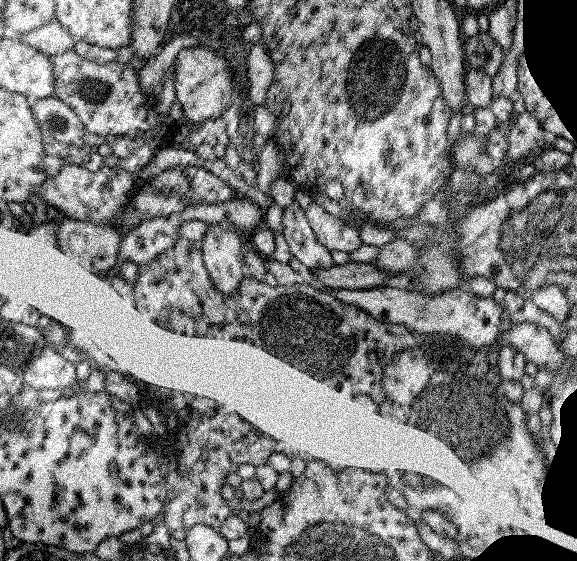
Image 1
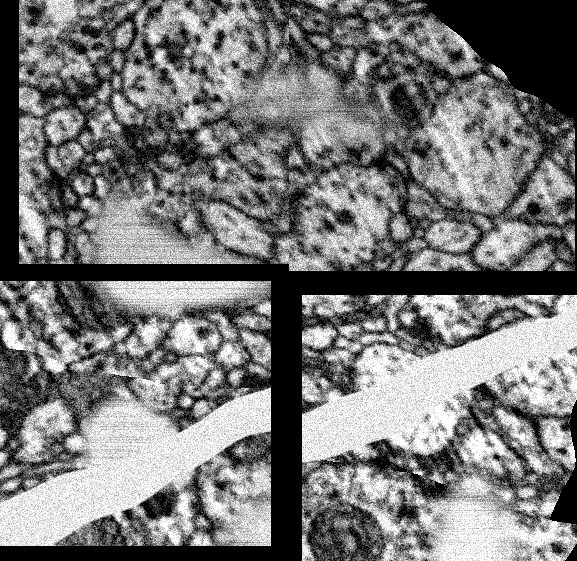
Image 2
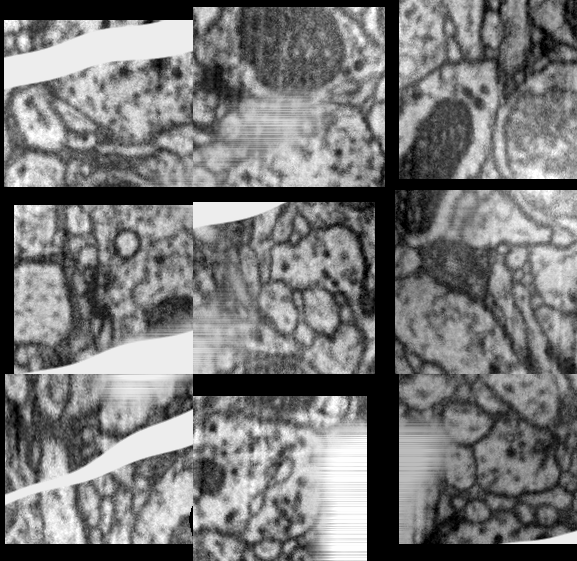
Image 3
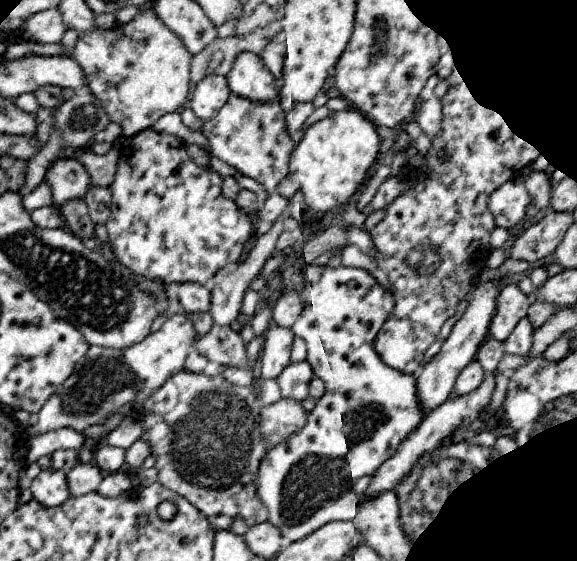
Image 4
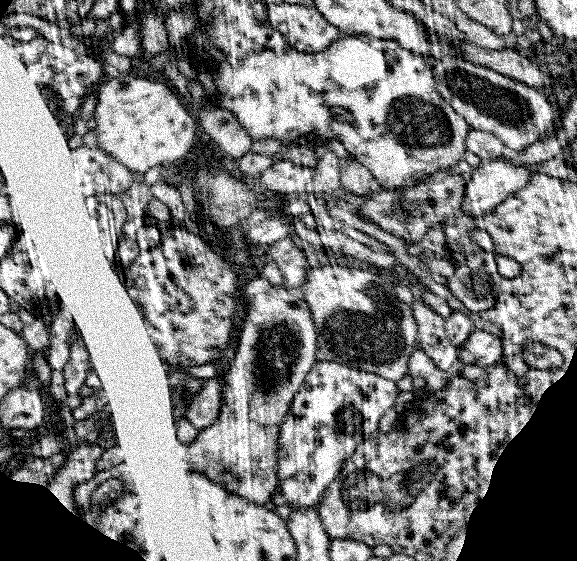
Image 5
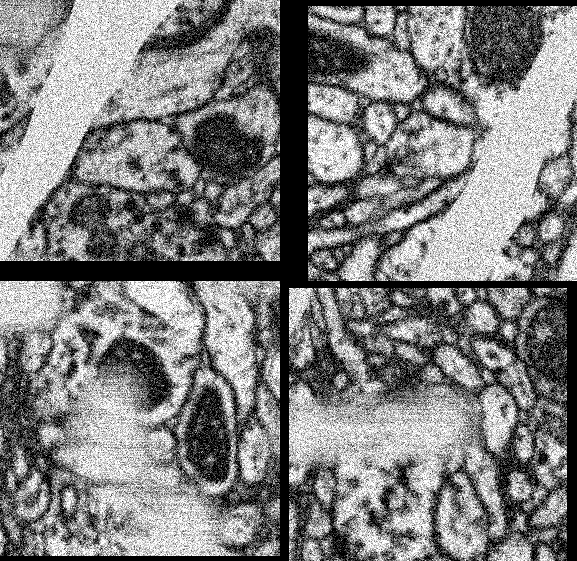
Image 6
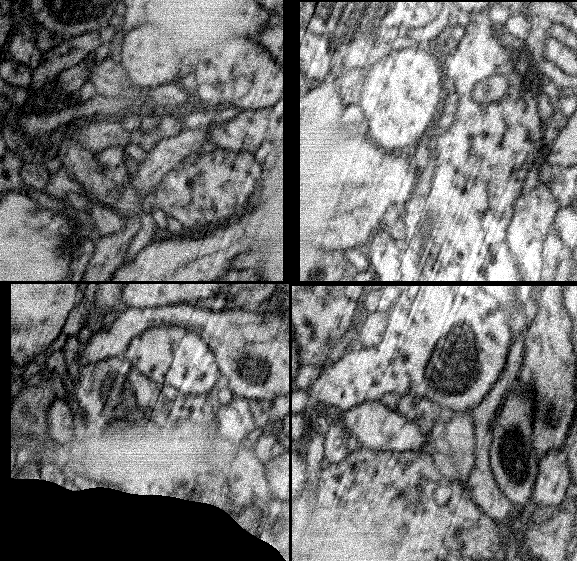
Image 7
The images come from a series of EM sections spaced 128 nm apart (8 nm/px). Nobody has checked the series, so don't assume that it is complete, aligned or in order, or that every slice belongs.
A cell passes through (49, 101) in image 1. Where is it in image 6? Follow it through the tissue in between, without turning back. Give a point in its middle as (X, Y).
(378, 118)

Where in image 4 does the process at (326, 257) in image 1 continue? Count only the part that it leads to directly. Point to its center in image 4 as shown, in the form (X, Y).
(276, 348)

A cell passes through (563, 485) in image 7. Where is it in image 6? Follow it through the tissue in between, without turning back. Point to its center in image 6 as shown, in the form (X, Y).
(254, 449)

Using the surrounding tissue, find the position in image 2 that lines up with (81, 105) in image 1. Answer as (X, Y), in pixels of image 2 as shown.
(455, 259)

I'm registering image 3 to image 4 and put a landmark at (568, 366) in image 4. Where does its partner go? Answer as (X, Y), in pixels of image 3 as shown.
(167, 501)

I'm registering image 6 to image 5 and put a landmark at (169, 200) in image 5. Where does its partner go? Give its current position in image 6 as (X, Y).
(564, 220)

